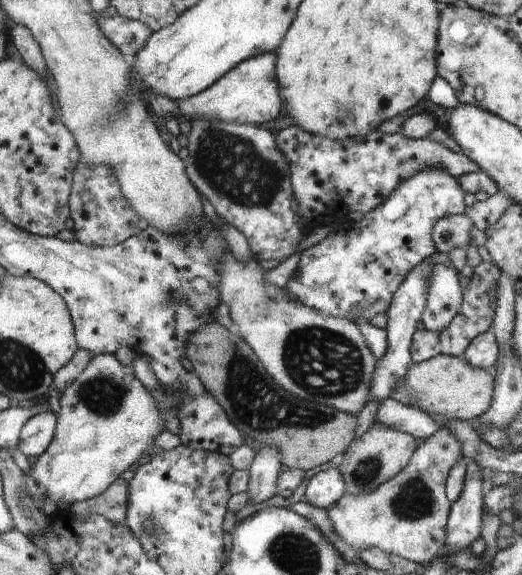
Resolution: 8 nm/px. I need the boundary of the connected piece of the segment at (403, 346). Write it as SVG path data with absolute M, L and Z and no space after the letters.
M428 258L420 266L416 266L412 274L400 286L400 290L394 295L390 308L387 310L388 326L386 326L388 349L386 355L379 361L378 370L372 386L372 399L379 402L389 399L390 392L396 380L403 378L408 370L413 366L410 355L410 346L412 343L413 333L417 330L416 326L421 321L421 317L427 302L427 293L429 289L429 277L432 273L433 266L431 259Z

